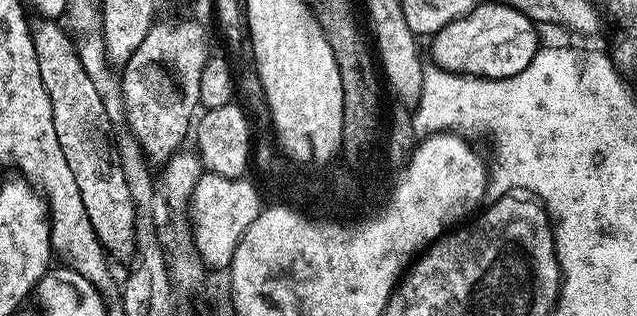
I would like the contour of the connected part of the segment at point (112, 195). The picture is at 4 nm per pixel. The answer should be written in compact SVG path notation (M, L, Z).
M44 18L39 21L32 29L32 41L34 42L34 54L38 54L38 70L42 74L42 86L46 86L46 94L50 94L50 110L54 114L54 134L58 134L58 146L62 146L62 154L66 154L66 163L70 165L71 172L74 173L74 179L78 182L78 191L82 194L82 206L86 206L86 218L90 218L90 226L94 230L96 237L100 239L100 245L103 246L105 252L113 261L125 260L131 261L133 253L136 251L135 242L135 202L130 194L130 186L126 182L126 174L120 165L120 150L118 147L117 137L112 137L114 125L110 114L106 114L106 106L102 106L102 94L98 94L98 90L94 90L94 82L90 82L90 74L86 74L86 70L82 70L82 62L76 53L76 41L70 35L67 27L59 28L57 21L52 18Z

